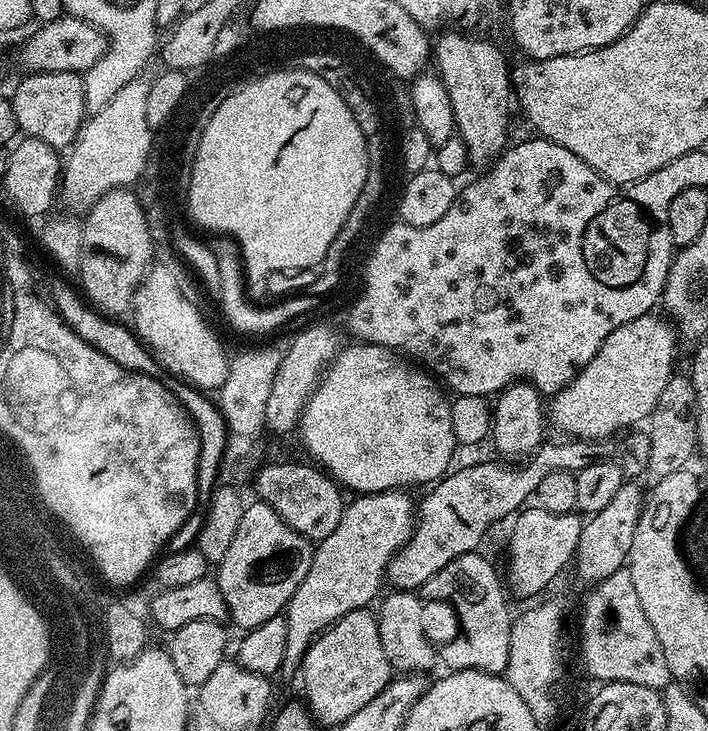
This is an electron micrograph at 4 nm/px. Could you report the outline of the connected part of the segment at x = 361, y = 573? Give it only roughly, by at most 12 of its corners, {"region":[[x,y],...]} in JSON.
{"region":[[404,490],[365,492],[315,545],[282,613],[282,667],[381,595],[412,537]]}

